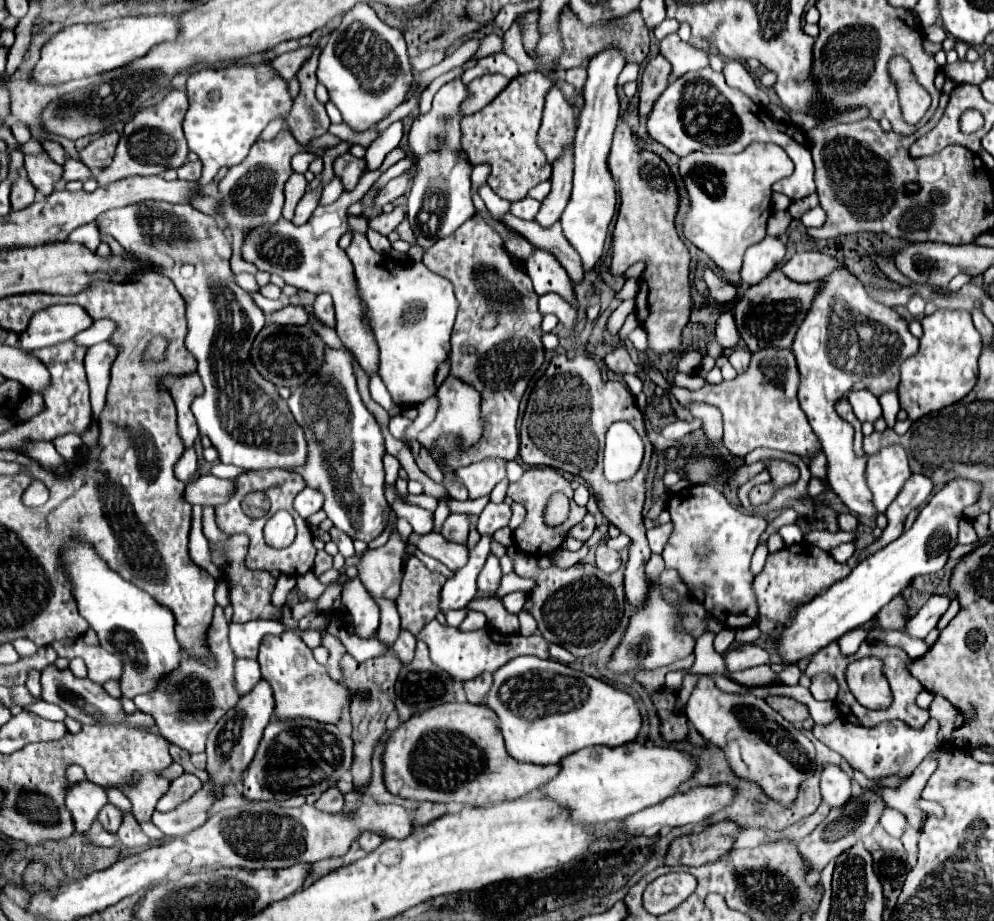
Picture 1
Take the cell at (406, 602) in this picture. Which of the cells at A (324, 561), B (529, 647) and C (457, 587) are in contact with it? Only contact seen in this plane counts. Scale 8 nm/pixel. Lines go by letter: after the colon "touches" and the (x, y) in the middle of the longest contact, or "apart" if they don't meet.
A: apart
B: touches (425, 626)
C: touches (439, 594)

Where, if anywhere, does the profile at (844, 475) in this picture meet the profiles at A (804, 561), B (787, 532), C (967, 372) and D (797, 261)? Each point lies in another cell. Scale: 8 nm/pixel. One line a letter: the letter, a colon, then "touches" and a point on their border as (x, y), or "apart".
A: apart
B: apart
C: touches (904, 361)
D: touches (830, 271)

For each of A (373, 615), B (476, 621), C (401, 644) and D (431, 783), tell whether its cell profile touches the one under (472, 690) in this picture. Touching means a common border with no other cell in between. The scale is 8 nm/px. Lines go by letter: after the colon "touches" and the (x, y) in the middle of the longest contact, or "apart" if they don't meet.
A: apart
B: apart
C: apart
D: touches (474, 703)

